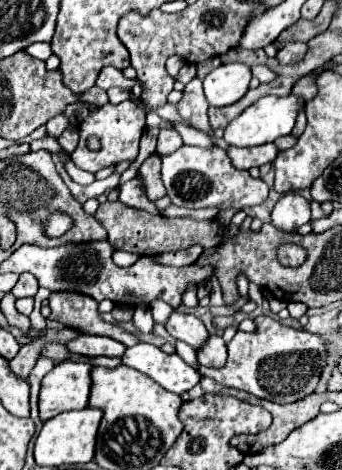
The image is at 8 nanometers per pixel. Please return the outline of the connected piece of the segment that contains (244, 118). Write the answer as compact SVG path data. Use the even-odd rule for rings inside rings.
M294 93L286 97L276 97L276 95L260 97L256 103L252 103L236 119L228 123L228 127L224 129L224 139L228 145L236 145L236 147L256 147L256 145L272 143L278 137L284 137L294 129L294 123L296 123L296 117L302 105L304 105L304 99Z

